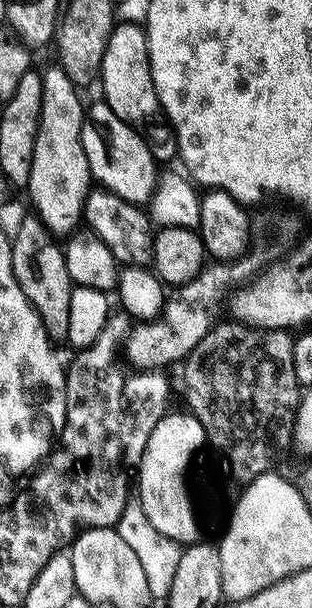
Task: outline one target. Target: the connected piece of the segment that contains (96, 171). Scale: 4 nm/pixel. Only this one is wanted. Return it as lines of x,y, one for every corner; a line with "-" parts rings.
105,102
98,103
90,105
89,118
83,121
83,145
92,177
114,196
136,206
146,205
157,178
157,161
151,157
146,139
132,125
117,118

